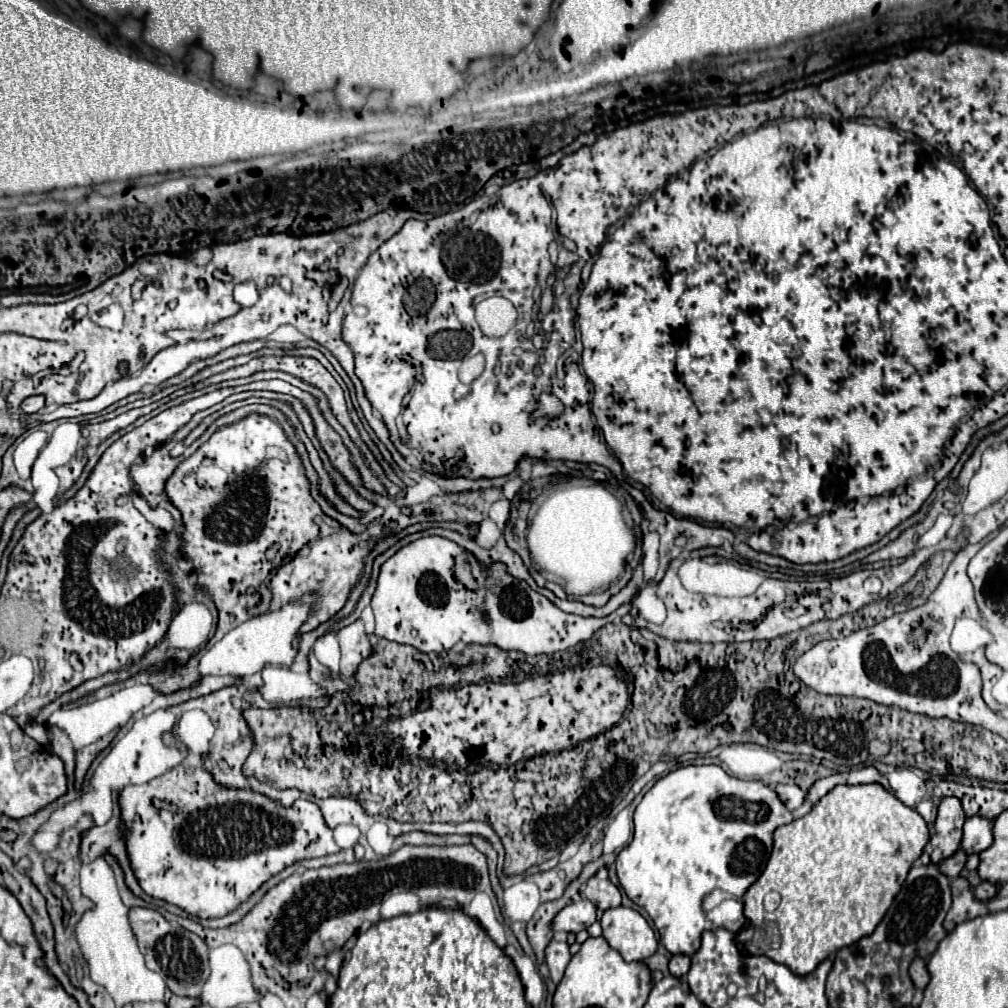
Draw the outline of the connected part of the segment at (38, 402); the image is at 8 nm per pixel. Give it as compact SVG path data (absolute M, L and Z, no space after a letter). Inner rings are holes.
M32 395L32 397L26 397L22 401L22 411L24 413L38 413L42 407L44 407L44 397L42 395Z

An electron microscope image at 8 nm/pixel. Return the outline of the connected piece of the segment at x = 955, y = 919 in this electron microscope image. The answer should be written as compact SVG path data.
M956 877L952 879L952 907L944 919L944 929L952 931L958 923L974 919L978 915L986 915L986 905L974 899L972 887L966 879Z

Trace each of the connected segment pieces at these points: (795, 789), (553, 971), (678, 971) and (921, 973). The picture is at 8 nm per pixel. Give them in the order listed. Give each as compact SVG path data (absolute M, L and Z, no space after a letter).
M776 785L774 791L778 793L778 797L782 799L782 803L790 811L794 811L796 807L800 807L804 803L804 797L806 797L806 793L798 785Z
M552 939L546 947L546 965L550 969L550 977L554 983L558 983L564 977L566 965L570 963L570 951L568 951L568 943L566 941L556 941Z
M674 955L670 959L670 973L674 977L684 977L690 971L690 957L688 955Z
M916 957L912 963L910 963L910 979L914 981L914 987L918 989L924 989L928 985L928 971L926 971L926 963L922 957Z

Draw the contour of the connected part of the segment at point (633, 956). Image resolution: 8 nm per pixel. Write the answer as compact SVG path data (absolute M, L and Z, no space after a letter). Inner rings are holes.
M630 907L606 909L602 919L602 935L624 961L642 961L656 953L658 941L648 921Z

